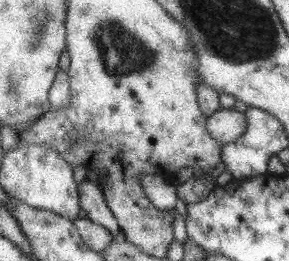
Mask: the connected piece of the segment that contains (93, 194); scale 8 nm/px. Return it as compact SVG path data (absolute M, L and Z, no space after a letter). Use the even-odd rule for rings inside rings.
M85 178L77 186L77 192L79 194L79 208L86 213L86 219L102 226L108 233L112 234L112 237L115 237L119 232L119 227L110 210L106 207L100 188Z

